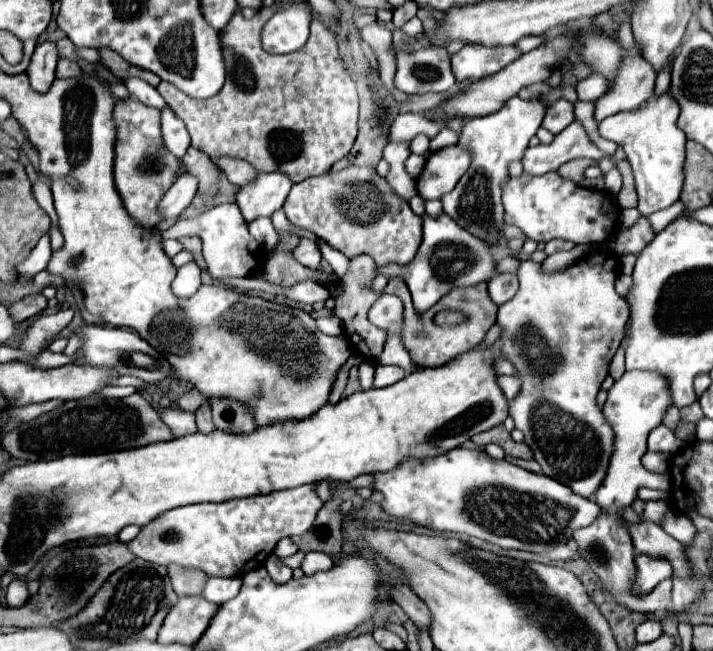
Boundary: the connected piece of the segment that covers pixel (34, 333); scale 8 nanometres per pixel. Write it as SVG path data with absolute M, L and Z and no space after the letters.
M65 307L65 309L59 309L55 315L41 315L27 329L27 337L25 341L21 341L21 349L29 353L41 353L47 339L51 339L53 335L57 335L61 329L69 325L69 321L73 319L73 313L75 313L73 307Z

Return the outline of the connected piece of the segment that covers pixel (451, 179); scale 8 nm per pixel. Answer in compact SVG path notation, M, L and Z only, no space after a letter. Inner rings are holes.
M461 145L431 151L423 171L417 175L417 193L423 199L441 199L469 169L471 159Z

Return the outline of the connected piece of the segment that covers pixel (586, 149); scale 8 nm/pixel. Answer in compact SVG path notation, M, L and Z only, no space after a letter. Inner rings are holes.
M573 121L567 129L563 129L553 143L549 145L537 145L529 147L525 151L525 171L531 175L543 175L549 171L557 171L563 163L577 159L577 157L589 157L589 159L603 159L611 155L605 155L595 143L591 143L585 127L581 121Z

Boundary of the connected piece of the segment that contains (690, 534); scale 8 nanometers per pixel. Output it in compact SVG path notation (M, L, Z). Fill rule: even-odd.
M669 511L663 519L663 525L661 525L669 535L673 535L677 541L681 541L683 545L693 545L693 539L695 539L695 525L689 521L689 517L685 517L683 513L675 513L675 511Z

